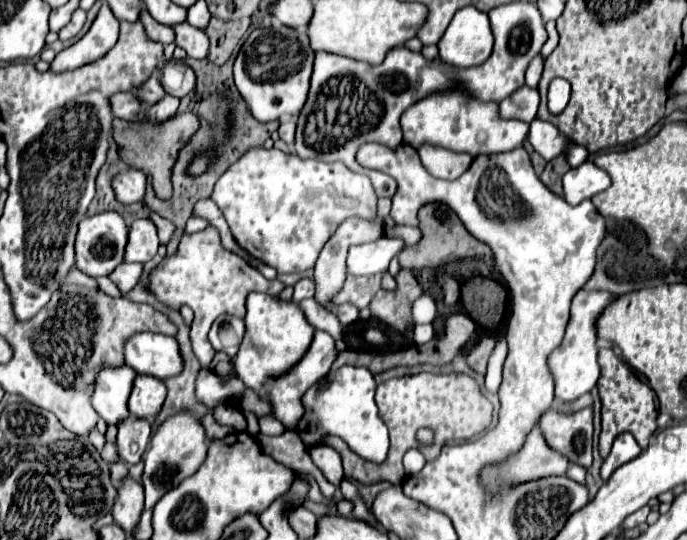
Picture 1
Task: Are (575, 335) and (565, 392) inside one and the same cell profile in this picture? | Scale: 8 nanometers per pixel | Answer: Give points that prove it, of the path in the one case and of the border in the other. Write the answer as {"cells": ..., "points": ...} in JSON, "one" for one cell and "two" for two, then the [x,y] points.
{"cells":"one","points":[[572,365]]}

